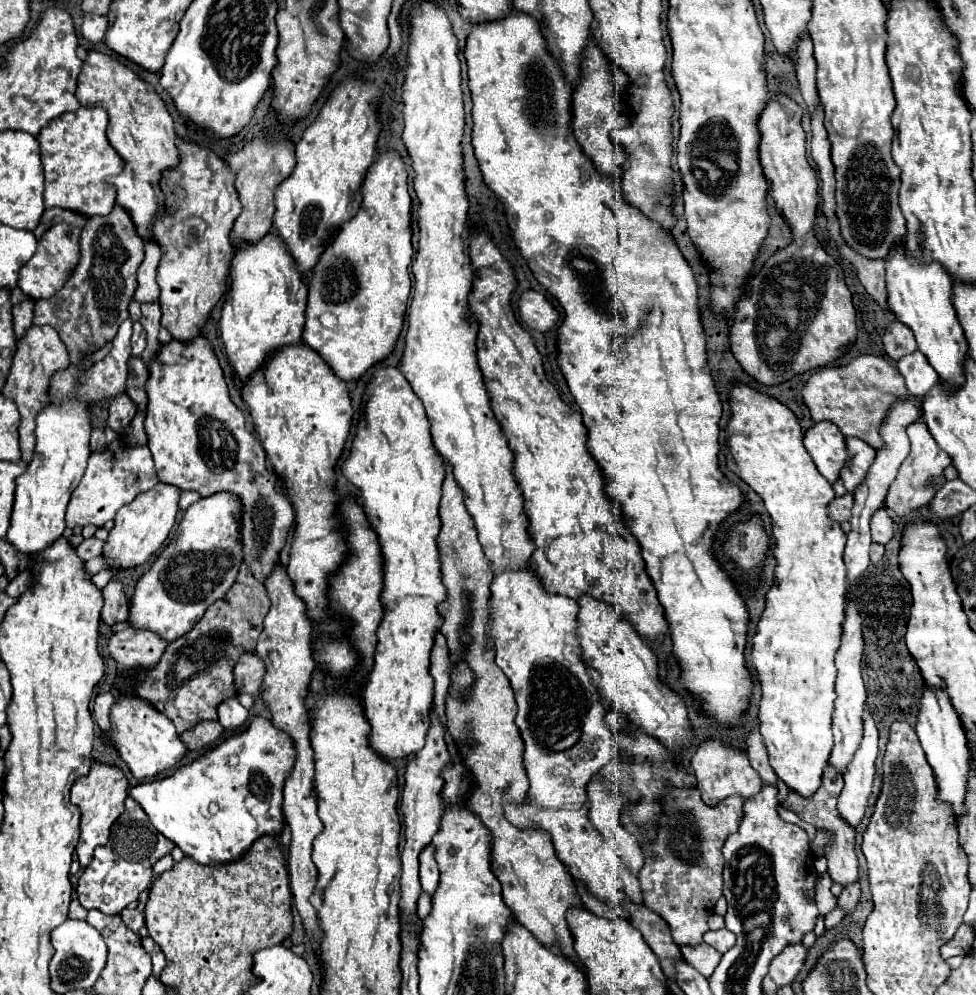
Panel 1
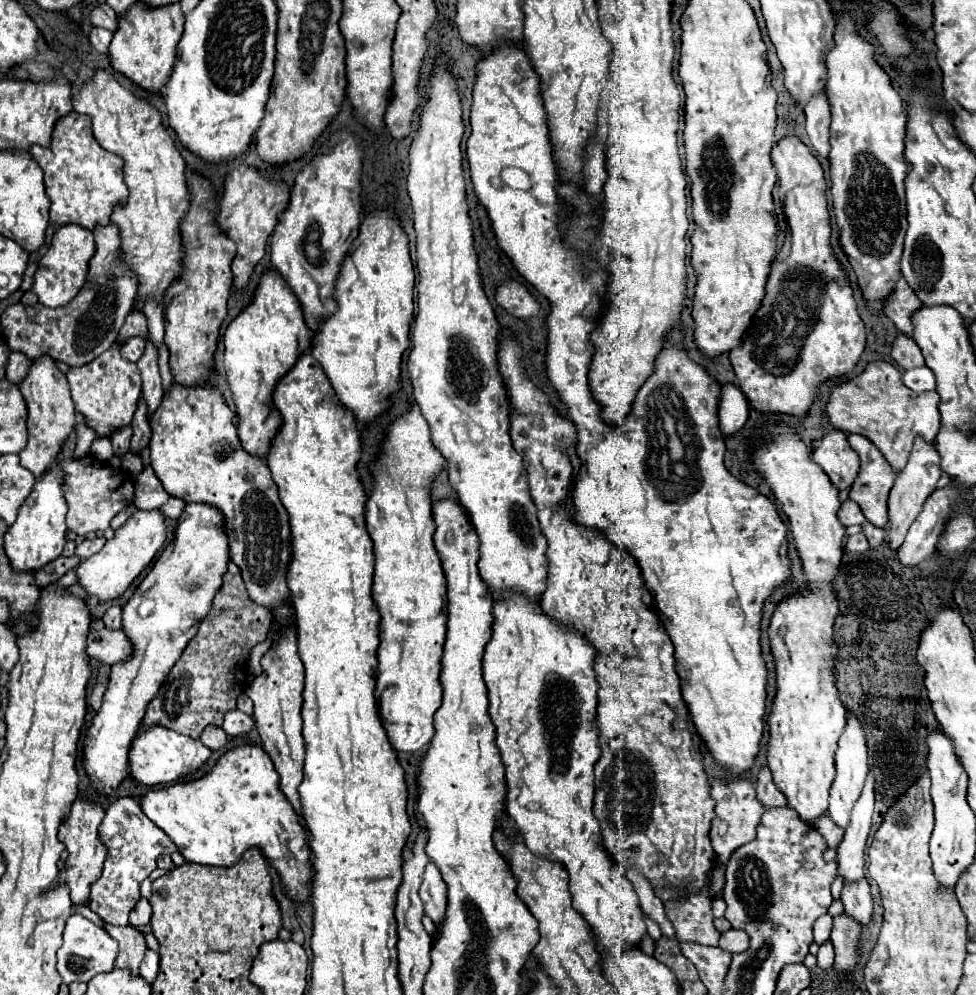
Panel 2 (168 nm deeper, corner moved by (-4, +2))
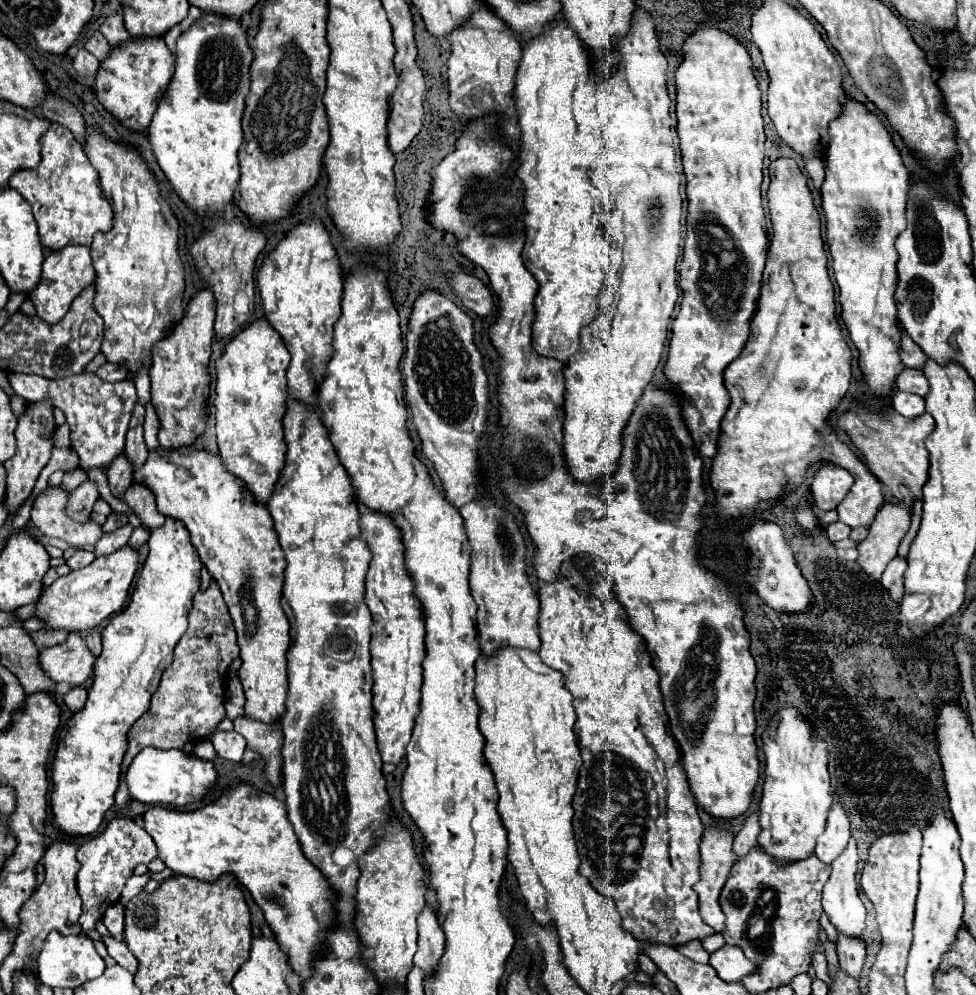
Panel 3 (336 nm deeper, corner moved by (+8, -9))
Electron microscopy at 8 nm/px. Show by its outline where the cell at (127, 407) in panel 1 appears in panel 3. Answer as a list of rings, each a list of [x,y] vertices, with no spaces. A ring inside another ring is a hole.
[[[84,481],[78,489],[72,491],[72,503],[68,503],[68,515],[72,515],[72,519],[88,519],[98,497],[100,497],[98,485],[94,481]]]

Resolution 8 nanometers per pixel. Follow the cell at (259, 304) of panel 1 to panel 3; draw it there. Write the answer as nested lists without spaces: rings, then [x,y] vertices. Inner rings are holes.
[[[266,317],[244,327],[234,339],[230,339],[216,361],[216,435],[218,435],[218,453],[228,471],[246,483],[258,503],[266,503],[276,485],[280,471],[284,467],[286,443],[282,435],[282,417],[286,411],[286,369],[290,365],[290,353],[286,343],[274,331]]]

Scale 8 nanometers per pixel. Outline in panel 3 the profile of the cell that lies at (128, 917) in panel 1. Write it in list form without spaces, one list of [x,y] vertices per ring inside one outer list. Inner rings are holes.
[[[120,901],[114,903],[112,907],[108,907],[108,911],[104,915],[104,925],[116,939],[124,937],[124,905]]]

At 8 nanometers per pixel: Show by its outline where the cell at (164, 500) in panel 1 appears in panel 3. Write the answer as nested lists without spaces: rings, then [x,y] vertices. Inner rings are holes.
[[[124,545],[110,555],[102,555],[94,559],[88,567],[70,571],[64,577],[58,577],[50,587],[46,587],[40,595],[36,617],[46,621],[46,627],[74,631],[96,629],[106,617],[118,613],[128,597],[128,589],[138,569],[138,549],[132,545]]]

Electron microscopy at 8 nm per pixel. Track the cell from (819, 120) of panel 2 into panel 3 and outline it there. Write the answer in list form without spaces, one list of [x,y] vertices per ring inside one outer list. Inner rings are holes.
[[[814,155],[814,157],[808,157],[808,159],[804,159],[804,161],[806,161],[806,171],[808,171],[814,187],[820,189],[822,181],[824,181],[824,161],[818,159],[816,155]]]

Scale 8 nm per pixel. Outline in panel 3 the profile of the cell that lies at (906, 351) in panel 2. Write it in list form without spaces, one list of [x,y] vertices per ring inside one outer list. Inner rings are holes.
[[[904,367],[898,375],[896,375],[896,389],[900,391],[908,391],[908,393],[916,393],[916,395],[926,395],[928,393],[928,381],[924,379],[922,371],[912,369],[912,367]]]

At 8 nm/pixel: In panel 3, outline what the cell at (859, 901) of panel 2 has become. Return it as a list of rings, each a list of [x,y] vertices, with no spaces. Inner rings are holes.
[[[840,935],[836,939],[836,951],[840,959],[840,969],[848,971],[852,977],[858,979],[864,957],[866,957],[866,943],[860,937],[850,937],[850,935]]]

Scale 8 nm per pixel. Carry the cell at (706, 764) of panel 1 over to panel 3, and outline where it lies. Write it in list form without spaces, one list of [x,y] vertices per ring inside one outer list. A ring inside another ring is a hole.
[[[716,819],[712,827],[708,827],[704,831],[704,837],[700,841],[700,855],[702,855],[702,863],[700,863],[700,881],[694,885],[696,893],[698,893],[698,907],[700,907],[700,915],[702,919],[714,927],[714,931],[722,931],[724,929],[724,913],[718,905],[718,895],[720,895],[720,889],[724,887],[726,879],[728,879],[728,871],[732,869],[732,865],[736,863],[738,855],[732,851],[732,841],[734,841],[734,835],[732,831],[728,829],[728,821],[722,821],[722,819]]]

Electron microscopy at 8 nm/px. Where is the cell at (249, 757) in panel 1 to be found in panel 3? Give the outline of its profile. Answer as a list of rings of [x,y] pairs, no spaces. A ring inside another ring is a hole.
[[[238,781],[232,783],[222,797],[206,803],[196,811],[150,807],[142,815],[142,823],[144,831],[148,831],[158,847],[158,857],[174,873],[196,877],[200,881],[216,881],[224,873],[234,873],[236,879],[252,893],[256,905],[262,909],[266,923],[274,931],[276,941],[288,955],[294,971],[298,971],[302,979],[310,977],[312,961],[324,951],[324,933],[328,925],[334,925],[334,891],[322,873],[304,859],[298,837],[286,817],[286,805],[280,799],[252,787],[250,783]]]

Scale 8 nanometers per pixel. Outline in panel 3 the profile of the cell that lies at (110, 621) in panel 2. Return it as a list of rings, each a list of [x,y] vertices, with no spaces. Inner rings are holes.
[[[94,629],[94,631],[90,631],[90,633],[86,633],[86,643],[88,643],[88,647],[90,647],[90,651],[94,653],[94,655],[100,655],[100,651],[102,651],[102,639],[100,639],[100,629]]]

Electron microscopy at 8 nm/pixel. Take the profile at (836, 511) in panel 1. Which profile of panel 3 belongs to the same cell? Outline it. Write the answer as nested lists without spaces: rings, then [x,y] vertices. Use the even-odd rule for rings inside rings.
[[[836,521],[836,523],[830,523],[828,527],[826,527],[826,535],[828,535],[828,539],[834,543],[834,541],[840,541],[840,539],[846,539],[848,535],[850,535],[850,527],[848,525],[844,525],[842,521]]]

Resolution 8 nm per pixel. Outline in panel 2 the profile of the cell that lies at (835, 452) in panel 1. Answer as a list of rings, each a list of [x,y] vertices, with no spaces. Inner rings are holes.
[[[834,430],[820,440],[820,444],[812,452],[812,460],[828,474],[830,482],[838,490],[850,488],[854,478],[858,476],[860,458],[850,448],[846,434],[840,430]]]

